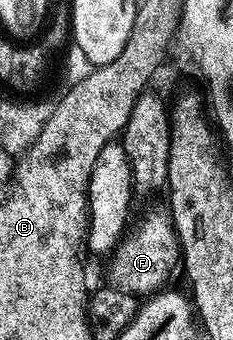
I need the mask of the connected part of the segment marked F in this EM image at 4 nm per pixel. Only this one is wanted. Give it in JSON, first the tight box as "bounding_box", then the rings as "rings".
{"bounding_box":[109,215,179,294],"rings":[[[168,215],[162,216],[145,216],[137,224],[137,229],[133,233],[126,235],[124,239],[113,248],[111,258],[113,261],[109,264],[109,276],[114,285],[119,288],[125,289],[127,292],[134,294],[153,294],[158,290],[166,287],[165,279],[173,272],[173,267],[178,267],[179,264],[179,241],[177,232],[173,228],[173,221]]]}

